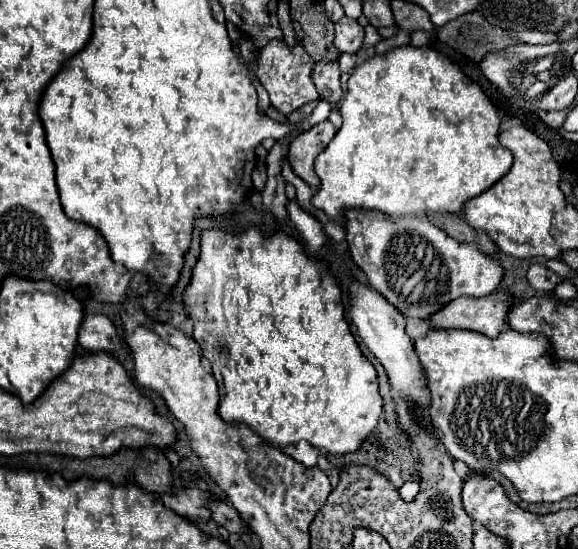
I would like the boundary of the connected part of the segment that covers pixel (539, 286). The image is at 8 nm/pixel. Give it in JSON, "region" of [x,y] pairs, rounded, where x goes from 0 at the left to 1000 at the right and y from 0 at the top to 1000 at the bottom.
{"region":[[[920,479],[917,490],[913,490],[913,497],[910,497],[910,505],[913,505],[917,523],[927,526],[927,530],[938,530],[938,534],[955,534],[958,523],[972,512],[962,497],[955,497],[938,479]]]}

